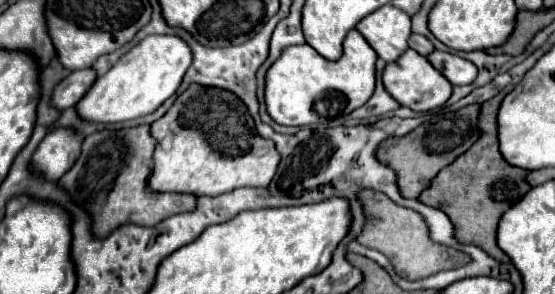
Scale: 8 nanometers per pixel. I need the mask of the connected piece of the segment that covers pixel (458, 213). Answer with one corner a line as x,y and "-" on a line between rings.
505,88
503,92
499,92
497,96
481,104
481,112
479,112
481,136
475,142
475,146
467,150
465,154
461,154
453,164
445,166
431,180
429,188
425,188
417,196
419,202
439,208
449,216
455,228
455,238
461,244
475,244
481,250
485,250
491,258
495,258
497,262
509,262
509,256
497,246
497,238
495,238
499,218
505,210
509,210
515,202
519,202
531,190
531,186
525,182
527,170
507,164
497,148
497,124
495,124
497,120
495,118
497,118
499,104
507,92
509,88

